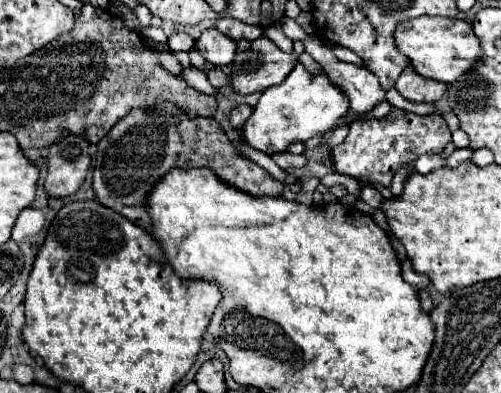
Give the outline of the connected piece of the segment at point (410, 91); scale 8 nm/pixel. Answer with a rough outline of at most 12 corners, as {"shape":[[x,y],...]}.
{"shape":[[410,65],[396,85],[412,103],[436,103],[448,85],[424,79]]}

